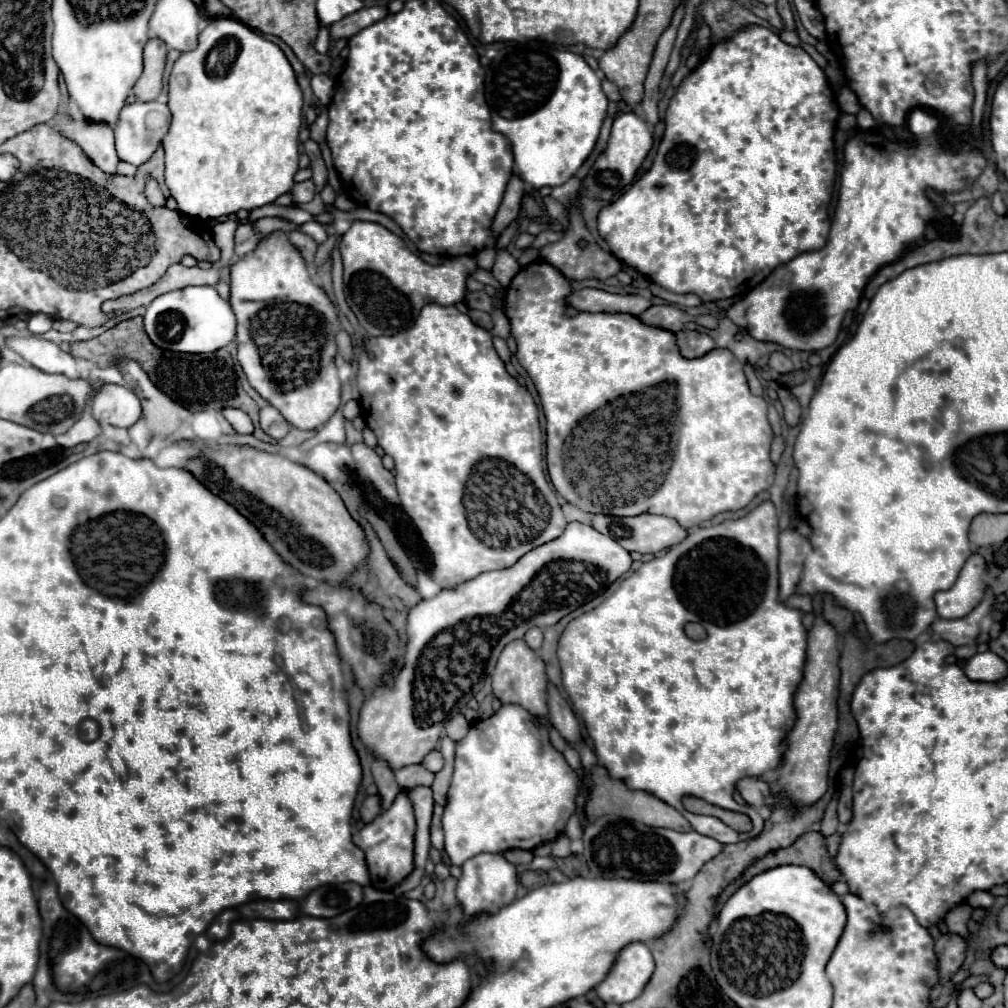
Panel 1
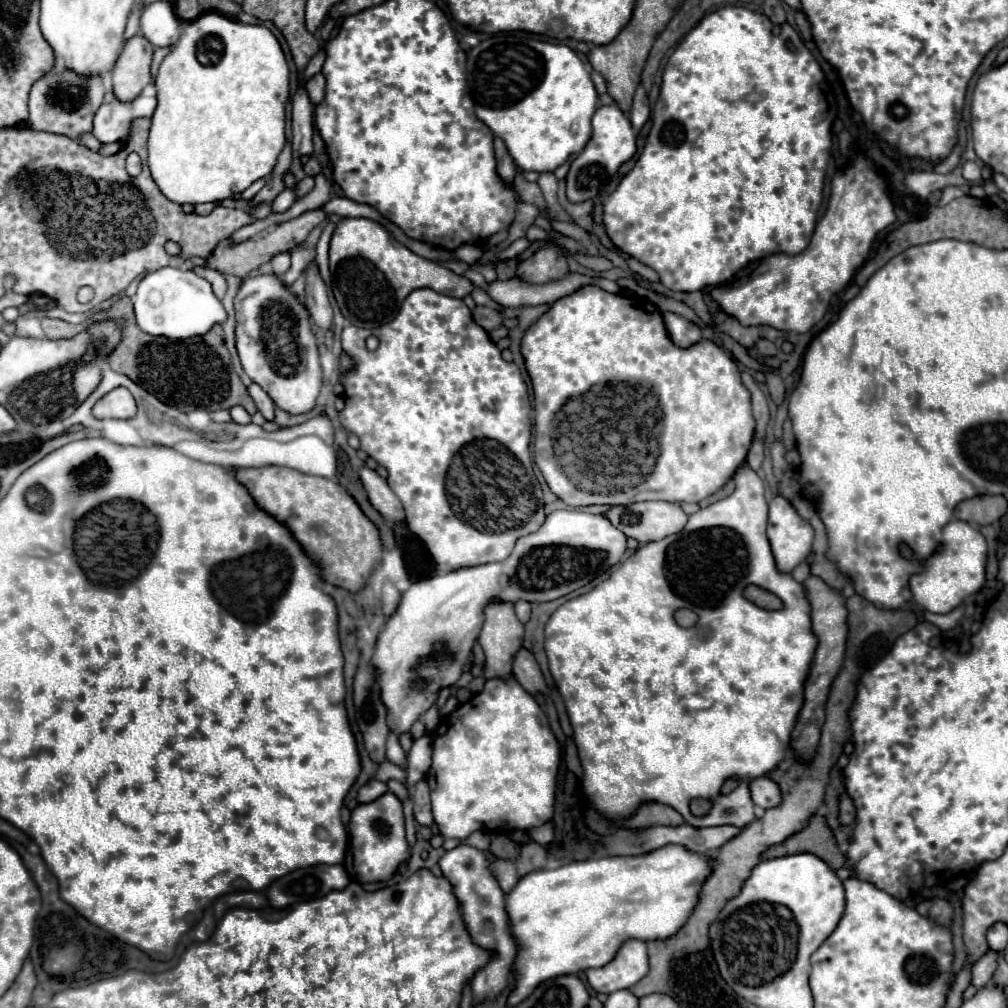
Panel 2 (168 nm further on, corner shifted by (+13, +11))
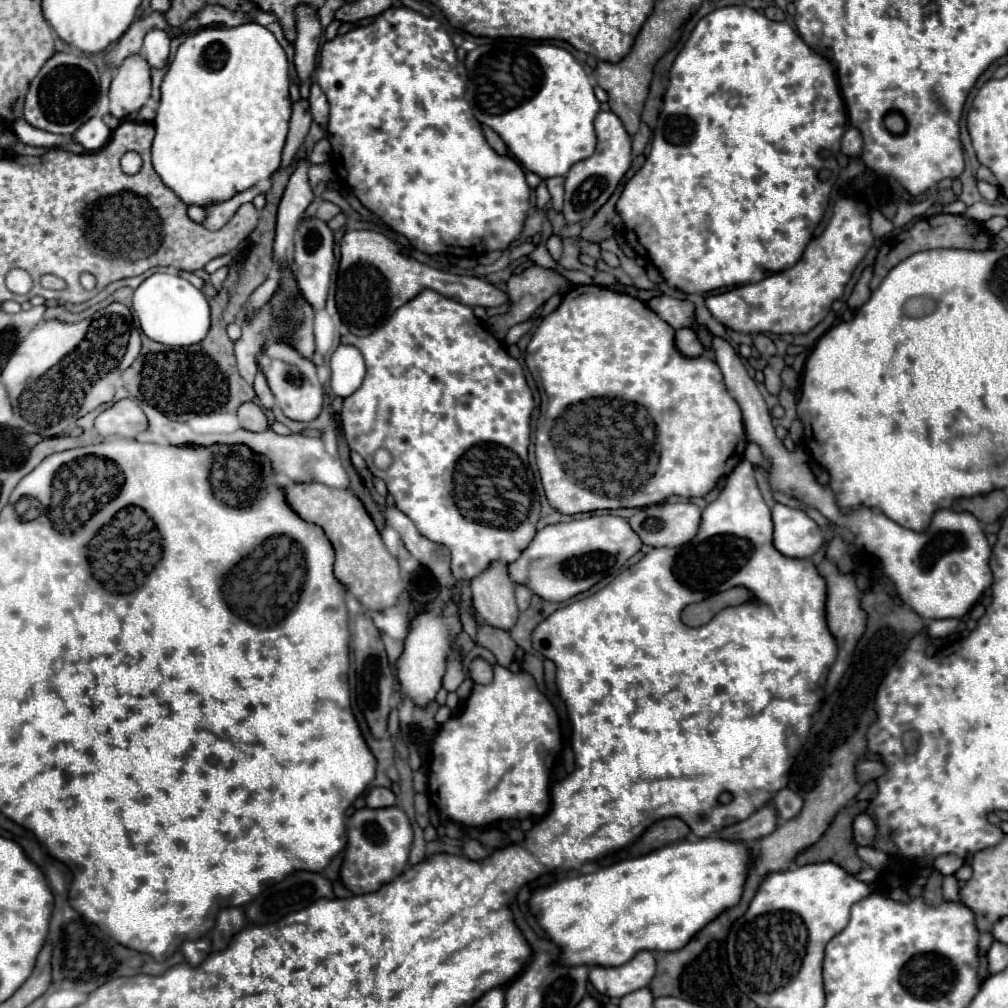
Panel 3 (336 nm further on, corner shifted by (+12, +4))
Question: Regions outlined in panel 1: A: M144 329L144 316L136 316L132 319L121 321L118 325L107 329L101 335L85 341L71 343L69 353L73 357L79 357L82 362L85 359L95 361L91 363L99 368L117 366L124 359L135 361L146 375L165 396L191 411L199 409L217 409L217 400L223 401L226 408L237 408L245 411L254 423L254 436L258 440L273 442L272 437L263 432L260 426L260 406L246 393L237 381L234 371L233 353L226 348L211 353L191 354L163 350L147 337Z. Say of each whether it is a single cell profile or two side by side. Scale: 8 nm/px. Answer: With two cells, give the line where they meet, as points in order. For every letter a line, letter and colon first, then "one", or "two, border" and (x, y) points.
A: one

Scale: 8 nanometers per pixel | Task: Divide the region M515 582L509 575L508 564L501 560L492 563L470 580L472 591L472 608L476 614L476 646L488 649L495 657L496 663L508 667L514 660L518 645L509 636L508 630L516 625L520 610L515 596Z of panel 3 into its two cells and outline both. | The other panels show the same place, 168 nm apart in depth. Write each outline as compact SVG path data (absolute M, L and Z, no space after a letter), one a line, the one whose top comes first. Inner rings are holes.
M501 560L492 561L477 577L473 577L470 588L476 622L503 630L512 629L520 614L515 586L508 564Z
M476 622L476 646L488 649L495 657L496 663L508 667L514 660L518 645L509 636L508 630Z

